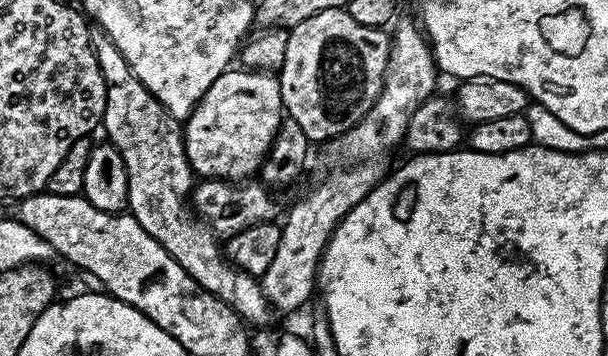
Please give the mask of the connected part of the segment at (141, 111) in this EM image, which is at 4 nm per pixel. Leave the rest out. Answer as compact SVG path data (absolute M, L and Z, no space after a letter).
M93 25L89 29L89 43L93 47L95 57L99 61L99 69L101 76L105 82L107 89L107 101L105 102L105 117L103 120L103 131L106 131L108 142L113 144L113 148L117 150L123 157L123 165L127 169L127 185L129 186L129 205L127 208L128 214L135 217L135 221L139 221L139 225L143 225L143 229L147 229L147 233L151 233L151 237L155 237L155 241L159 241L159 245L163 245L163 249L167 249L167 253L171 253L171 257L175 257L175 261L179 261L179 265L183 265L183 269L187 274L195 280L203 289L207 289L207 293L211 293L219 301L223 301L230 307L242 321L246 324L252 325L254 323L257 327L265 327L272 321L275 316L274 308L271 306L269 299L265 296L265 288L261 286L258 276L247 274L243 268L232 266L230 260L227 258L222 244L219 242L218 236L214 235L208 223L193 210L189 202L191 199L191 192L195 186L195 172L193 166L187 161L187 153L185 152L185 137L183 134L182 124L175 117L171 117L171 113L166 109L152 93L147 89L147 85L143 85L143 81L139 81L139 77L135 77L135 73L131 69L131 65L127 65L127 61L123 57L123 53L119 53L119 49L115 45L115 41L111 41L111 37L107 37L107 33L103 28Z

